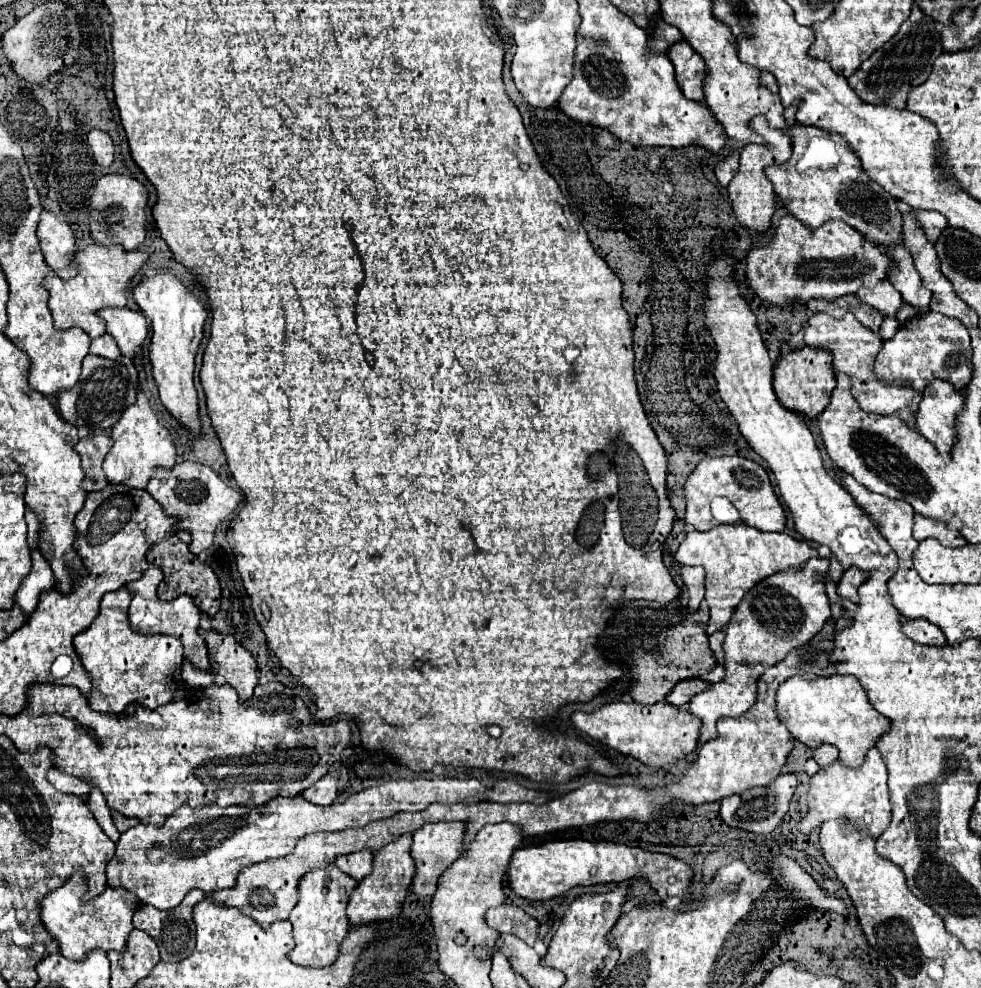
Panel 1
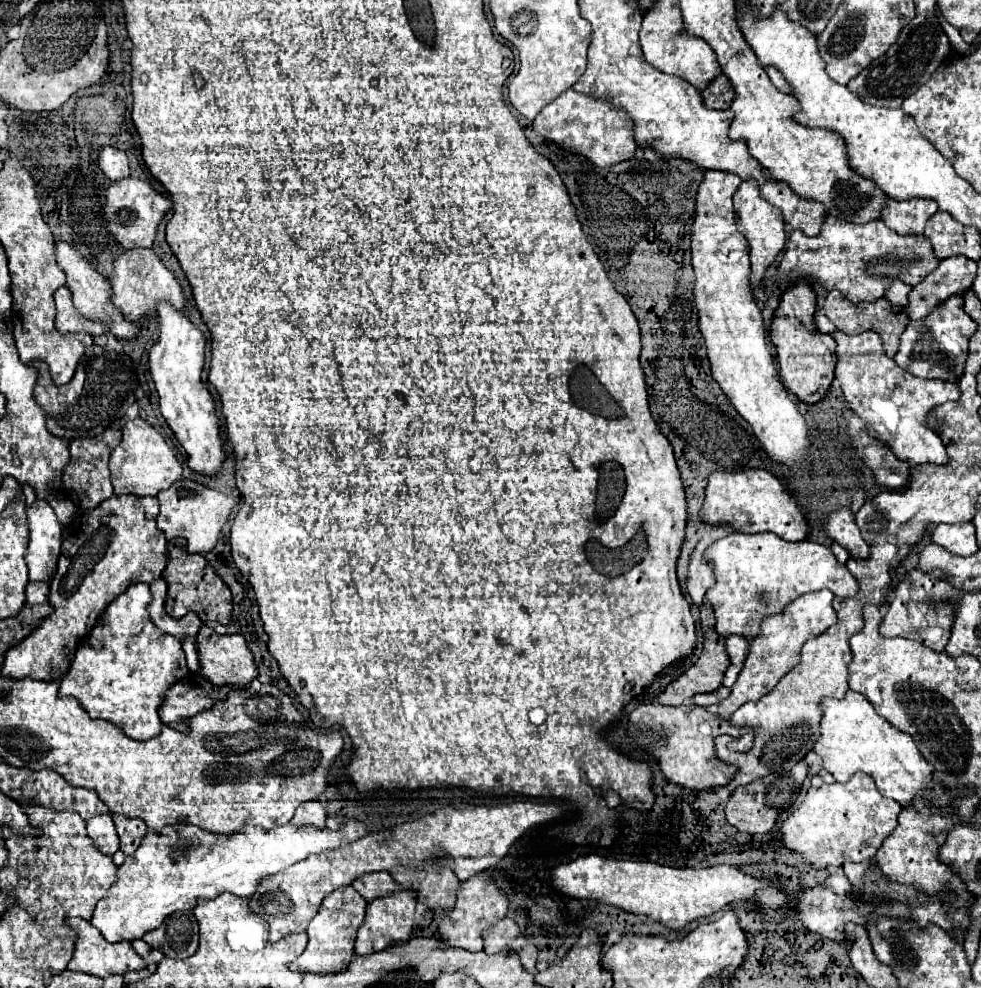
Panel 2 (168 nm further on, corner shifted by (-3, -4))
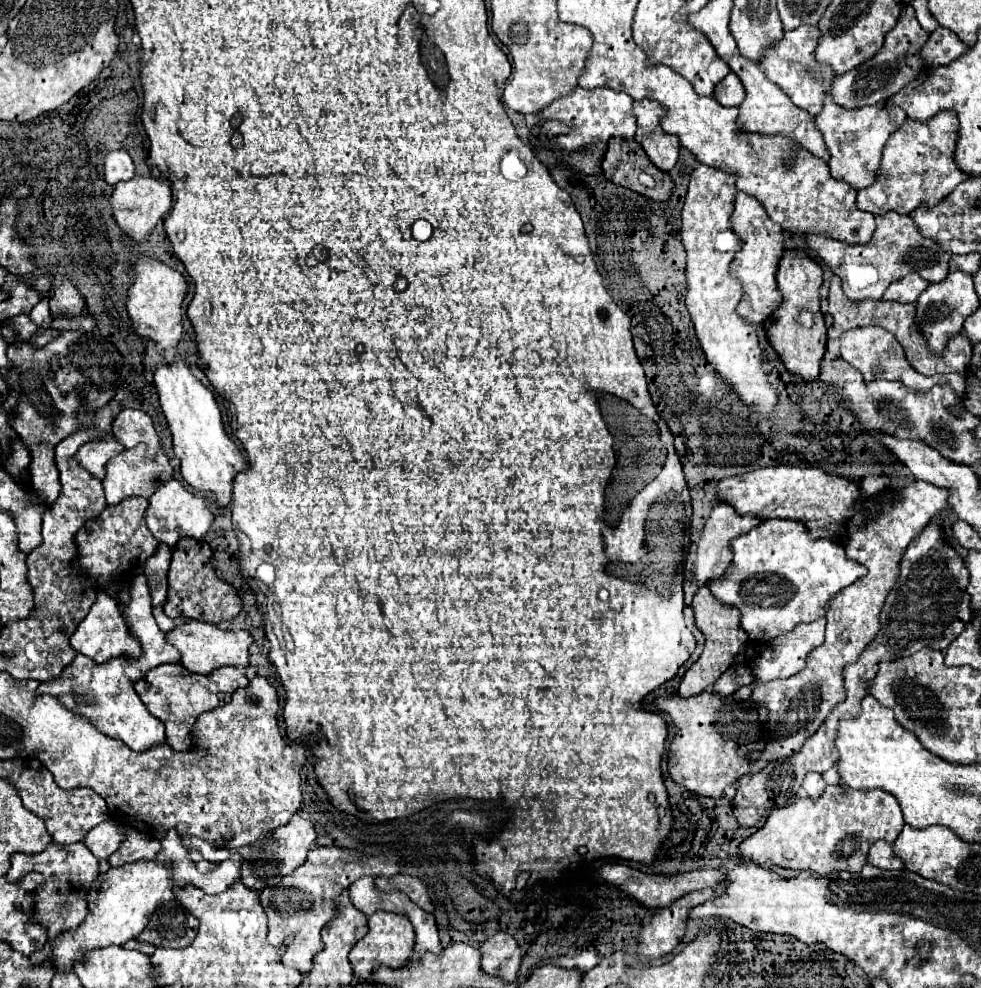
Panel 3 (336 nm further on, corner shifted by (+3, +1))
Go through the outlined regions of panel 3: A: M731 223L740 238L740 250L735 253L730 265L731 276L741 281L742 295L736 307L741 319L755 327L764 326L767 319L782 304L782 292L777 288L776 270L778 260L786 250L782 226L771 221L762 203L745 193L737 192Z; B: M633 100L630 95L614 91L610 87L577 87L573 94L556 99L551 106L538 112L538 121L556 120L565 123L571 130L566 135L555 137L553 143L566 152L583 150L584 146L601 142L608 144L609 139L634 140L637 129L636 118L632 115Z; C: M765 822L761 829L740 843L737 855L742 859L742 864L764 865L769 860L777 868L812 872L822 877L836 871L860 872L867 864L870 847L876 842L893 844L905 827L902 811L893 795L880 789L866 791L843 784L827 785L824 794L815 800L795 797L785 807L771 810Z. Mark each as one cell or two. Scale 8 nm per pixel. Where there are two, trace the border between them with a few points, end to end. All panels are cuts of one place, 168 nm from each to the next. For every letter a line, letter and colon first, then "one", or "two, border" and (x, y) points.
A: one
B: one
C: one

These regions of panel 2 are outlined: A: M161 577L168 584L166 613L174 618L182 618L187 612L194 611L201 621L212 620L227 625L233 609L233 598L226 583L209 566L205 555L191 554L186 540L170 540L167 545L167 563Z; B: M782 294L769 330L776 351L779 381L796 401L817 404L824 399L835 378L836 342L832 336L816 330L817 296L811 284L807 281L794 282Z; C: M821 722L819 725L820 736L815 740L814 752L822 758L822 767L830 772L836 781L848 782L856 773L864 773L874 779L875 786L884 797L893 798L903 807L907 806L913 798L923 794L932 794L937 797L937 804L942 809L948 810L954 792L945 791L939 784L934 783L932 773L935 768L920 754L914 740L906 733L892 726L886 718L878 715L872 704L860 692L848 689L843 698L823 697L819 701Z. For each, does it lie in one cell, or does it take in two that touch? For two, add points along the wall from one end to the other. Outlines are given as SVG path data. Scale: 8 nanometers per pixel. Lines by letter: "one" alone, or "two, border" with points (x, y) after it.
A: one
B: one
C: one

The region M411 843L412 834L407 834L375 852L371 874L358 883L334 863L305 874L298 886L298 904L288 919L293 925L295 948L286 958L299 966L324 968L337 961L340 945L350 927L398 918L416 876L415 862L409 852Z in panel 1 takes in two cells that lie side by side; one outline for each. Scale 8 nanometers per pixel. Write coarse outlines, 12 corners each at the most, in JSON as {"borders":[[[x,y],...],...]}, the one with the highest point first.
{"borders":[[[407,834],[374,853],[350,927],[392,920],[416,876]],[[334,863],[305,874],[289,961],[337,961],[357,885]]]}

